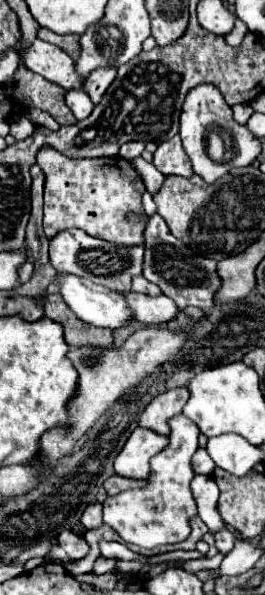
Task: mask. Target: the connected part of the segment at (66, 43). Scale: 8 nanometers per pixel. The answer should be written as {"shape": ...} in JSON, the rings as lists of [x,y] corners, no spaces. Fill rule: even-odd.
{"shape":[[[39,27],[37,37],[39,37],[39,39],[45,39],[45,41],[49,41],[49,43],[59,45],[59,47],[61,47],[73,61],[79,59],[81,47],[79,47],[79,37],[77,37],[77,35],[57,35],[57,33],[51,33],[49,29]]]}

